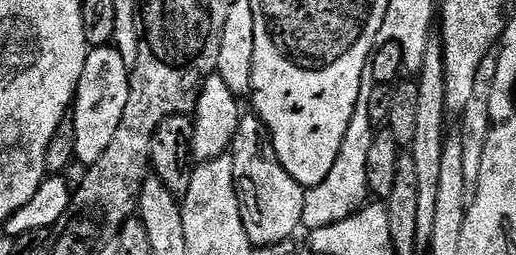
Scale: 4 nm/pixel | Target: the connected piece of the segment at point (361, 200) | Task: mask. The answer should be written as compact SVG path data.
M367 70L362 76L365 76L365 80L360 80L359 99L357 99L351 122L348 123L335 165L319 186L305 191L301 225L306 231L322 229L324 226L342 221L343 218L353 216L358 209L368 203L371 193L367 182L367 159L375 135L375 126L370 121L370 100L376 84L372 70Z

